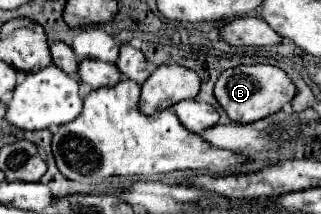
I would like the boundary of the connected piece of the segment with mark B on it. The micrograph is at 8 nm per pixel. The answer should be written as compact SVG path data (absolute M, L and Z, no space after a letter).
M240 65L234 69L226 69L214 89L214 95L220 107L228 113L228 117L236 123L254 123L268 115L278 113L286 103L290 103L296 95L296 85L292 79L274 65Z

